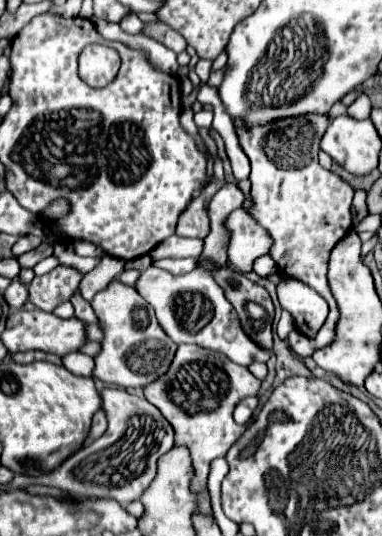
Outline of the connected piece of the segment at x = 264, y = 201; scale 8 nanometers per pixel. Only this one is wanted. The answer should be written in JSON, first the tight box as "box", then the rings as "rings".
{"box":[235,115,353,357],"rings":[[[309,115],[283,119],[263,129],[255,125],[253,129],[243,129],[243,121],[235,121],[239,143],[247,157],[251,159],[251,201],[253,205],[247,213],[269,233],[273,245],[269,255],[277,263],[285,279],[297,279],[311,289],[315,289],[329,303],[329,317],[319,329],[317,337],[309,339],[299,331],[289,333],[287,341],[291,349],[309,357],[319,347],[333,341],[333,325],[337,323],[337,303],[329,293],[327,285],[327,257],[329,249],[341,241],[351,229],[351,201],[353,189],[335,173],[323,169],[317,161],[319,141],[329,125],[327,115]]]}

